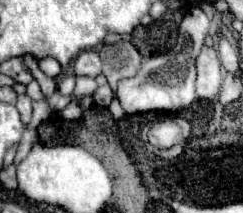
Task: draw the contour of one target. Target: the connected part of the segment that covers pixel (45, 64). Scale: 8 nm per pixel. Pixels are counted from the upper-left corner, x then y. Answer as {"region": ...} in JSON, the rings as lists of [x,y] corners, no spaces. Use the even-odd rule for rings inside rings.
{"region":[[[43,57],[39,59],[39,69],[49,75],[49,77],[57,77],[61,73],[61,65],[53,59],[53,57]]]}

